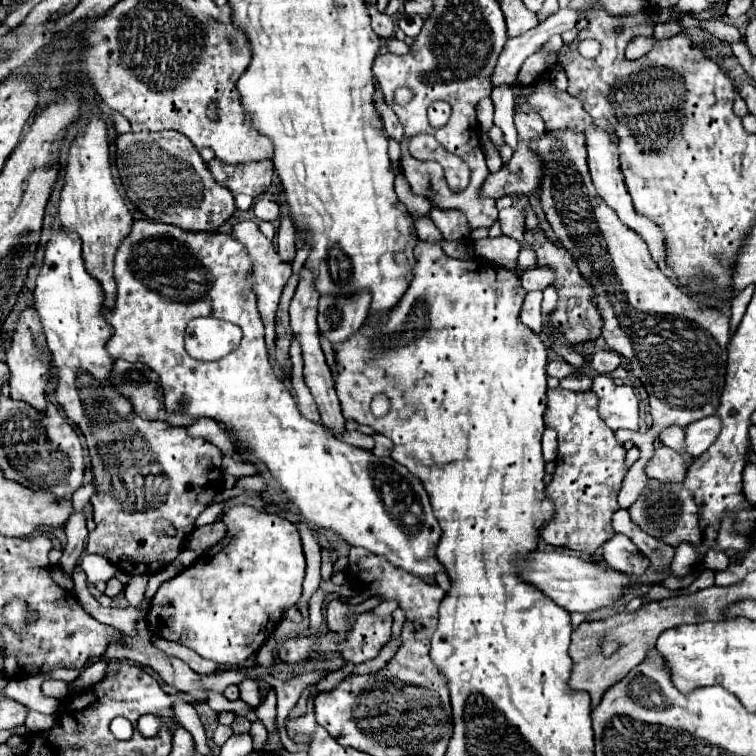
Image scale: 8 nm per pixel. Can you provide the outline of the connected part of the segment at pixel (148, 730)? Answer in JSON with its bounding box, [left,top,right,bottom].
[137,714,162,737]

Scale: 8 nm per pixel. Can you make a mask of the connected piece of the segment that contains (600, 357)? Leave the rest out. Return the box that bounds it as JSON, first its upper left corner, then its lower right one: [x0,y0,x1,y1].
[590,348,622,374]

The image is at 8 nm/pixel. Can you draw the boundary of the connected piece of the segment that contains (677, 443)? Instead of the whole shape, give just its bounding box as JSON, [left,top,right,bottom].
[658,428,692,464]

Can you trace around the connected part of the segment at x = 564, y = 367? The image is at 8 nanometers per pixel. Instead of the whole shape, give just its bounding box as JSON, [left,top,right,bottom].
[546,360,578,378]

